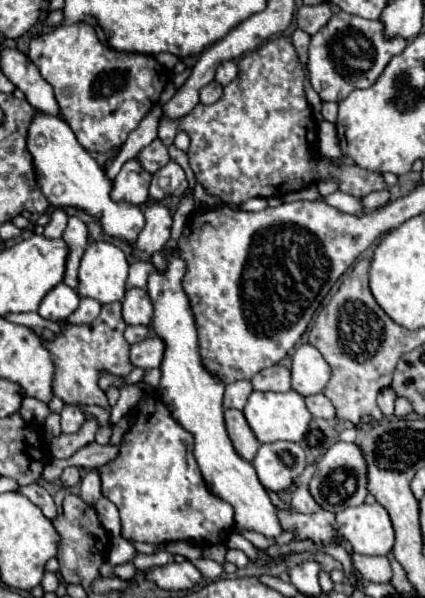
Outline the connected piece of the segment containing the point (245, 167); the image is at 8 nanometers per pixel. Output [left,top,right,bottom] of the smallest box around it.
[159,36,387,206]

